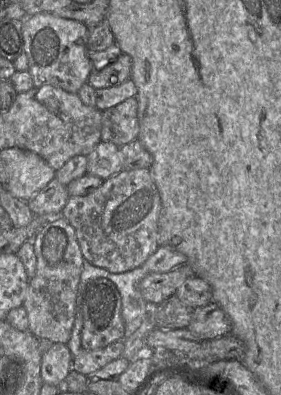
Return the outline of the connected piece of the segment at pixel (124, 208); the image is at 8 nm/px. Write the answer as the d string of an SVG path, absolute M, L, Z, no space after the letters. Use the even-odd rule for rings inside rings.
M149 168L122 170L84 196L69 196L62 216L72 225L82 256L111 273L140 267L158 248L159 191Z

